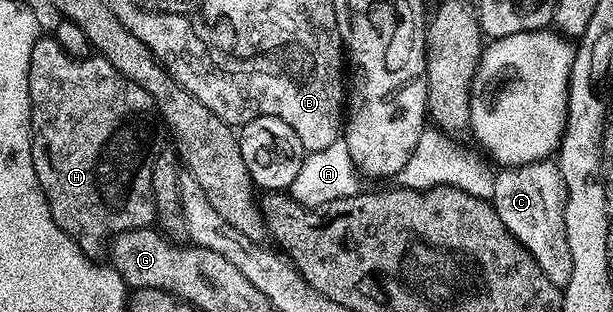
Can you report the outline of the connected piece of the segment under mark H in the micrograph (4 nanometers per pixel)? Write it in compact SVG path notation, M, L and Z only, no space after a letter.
M44 35L37 36L32 54L30 55L30 67L28 68L28 90L32 100L32 158L34 159L34 171L38 175L38 183L48 200L48 206L52 212L54 223L66 231L74 239L76 246L82 250L86 256L96 259L99 253L105 252L106 246L113 238L119 236L125 231L134 231L135 229L147 229L157 220L156 203L154 201L154 187L152 186L152 172L154 171L154 159L158 159L160 150L165 148L166 129L162 124L162 118L158 111L158 103L138 83L134 83L126 75L119 73L106 59L99 55L91 57L71 57L56 42L55 36Z

